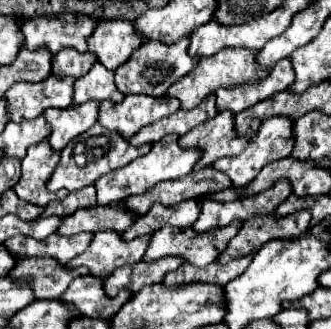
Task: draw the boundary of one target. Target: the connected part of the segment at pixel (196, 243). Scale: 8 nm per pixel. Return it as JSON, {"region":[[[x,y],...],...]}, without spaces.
{"region":[[[230,225],[230,229],[214,229],[214,233],[194,233],[188,229],[158,229],[152,235],[142,261],[150,263],[162,257],[182,257],[186,263],[196,267],[206,267],[214,263],[220,249],[228,245],[228,241],[238,233],[238,225]]]}

